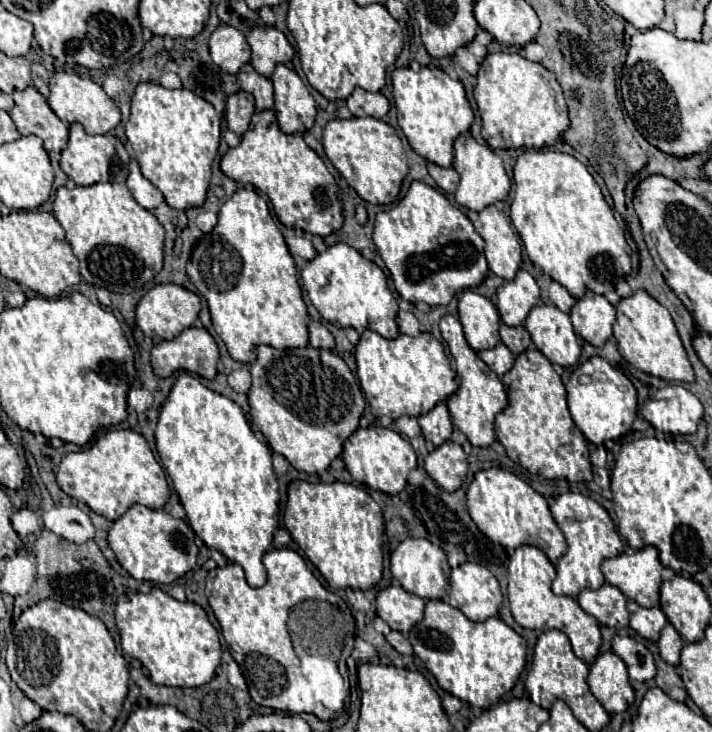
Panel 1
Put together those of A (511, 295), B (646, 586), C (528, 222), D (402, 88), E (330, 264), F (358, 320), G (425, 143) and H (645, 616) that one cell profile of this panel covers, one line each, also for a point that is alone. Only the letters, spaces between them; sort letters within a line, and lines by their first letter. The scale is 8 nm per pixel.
A
B
C
D G
E F
H

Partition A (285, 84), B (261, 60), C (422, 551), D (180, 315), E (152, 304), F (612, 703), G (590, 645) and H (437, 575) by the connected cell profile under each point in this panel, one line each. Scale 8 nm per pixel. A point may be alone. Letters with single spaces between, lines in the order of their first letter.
A
B
C H
D E
F
G

